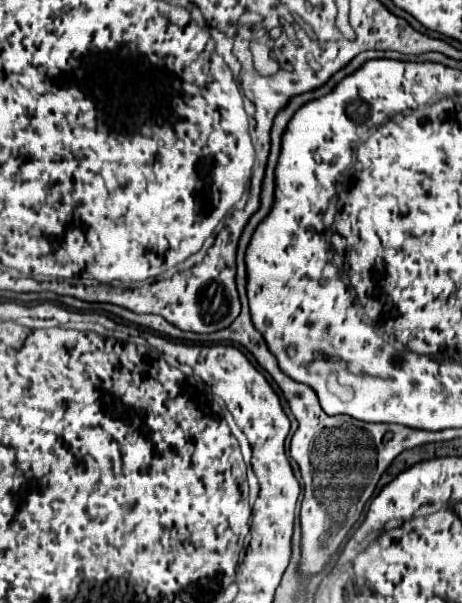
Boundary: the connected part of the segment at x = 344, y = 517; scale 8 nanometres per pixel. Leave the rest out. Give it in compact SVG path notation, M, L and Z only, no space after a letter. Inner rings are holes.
M243 297L241 315L227 329L221 329L219 333L205 333L205 335L183 333L183 331L175 329L175 325L167 325L167 321L163 321L163 317L159 317L159 315L137 315L137 313L131 313L129 309L123 309L119 305L109 305L109 303L103 303L101 309L109 311L113 315L119 315L131 323L149 327L149 329L153 329L161 335L173 337L173 339L185 339L185 341L197 341L197 343L217 343L217 341L225 341L225 339L235 341L235 343L247 347L253 353L253 357L257 359L257 363L275 379L275 383L283 391L285 399L289 401L293 415L299 421L299 429L295 431L295 435L291 439L291 457L299 465L301 479L305 483L303 485L303 503L301 503L301 513L299 513L301 531L303 531L303 539L301 539L303 559L301 559L299 571L303 577L311 577L313 573L319 573L327 565L329 555L339 549L339 545L345 541L347 533L357 523L365 503L373 495L373 489L375 489L377 481L381 479L381 475L385 473L385 469L389 467L389 463L401 451L417 447L419 443L427 443L425 435L431 435L429 441L435 439L433 433L419 431L419 429L407 429L405 425L363 423L363 421L355 421L353 417L347 417L347 415L329 417L321 409L317 395L313 393L311 387L295 383L289 377L283 377L283 373L279 373L277 361L269 353L263 335L251 323L251 315L249 315L245 297Z

